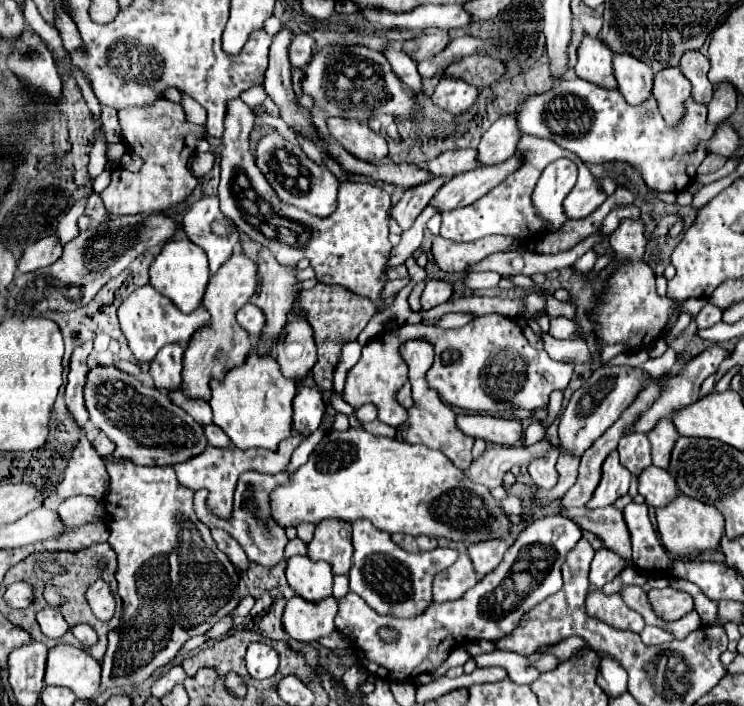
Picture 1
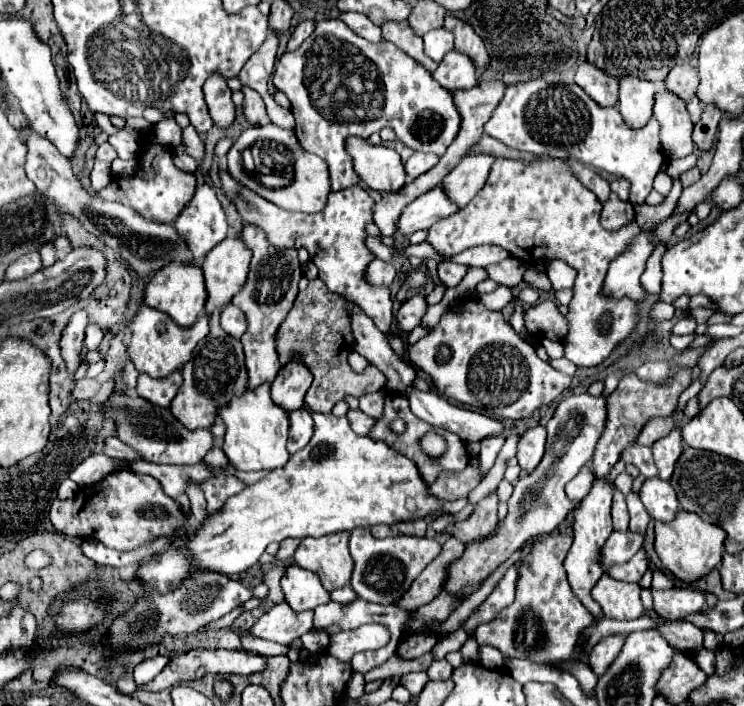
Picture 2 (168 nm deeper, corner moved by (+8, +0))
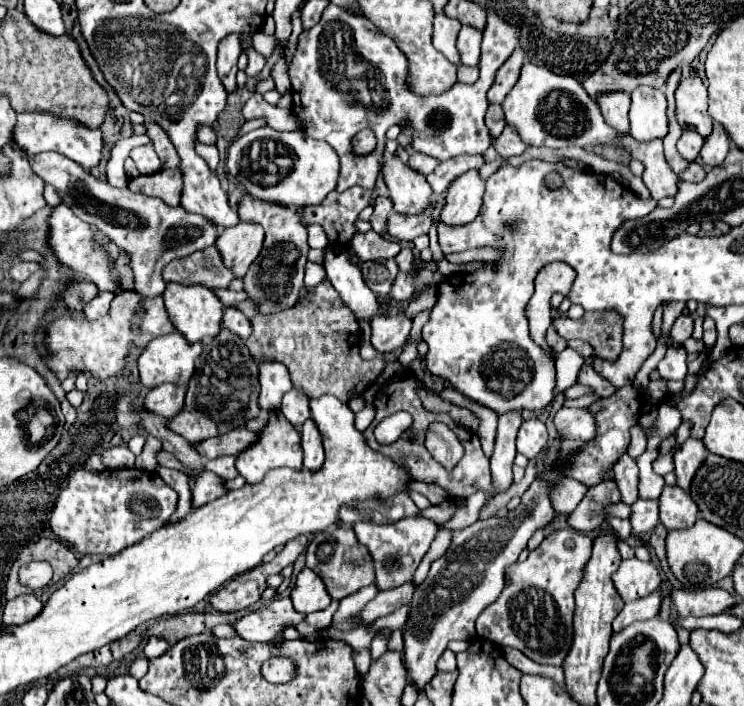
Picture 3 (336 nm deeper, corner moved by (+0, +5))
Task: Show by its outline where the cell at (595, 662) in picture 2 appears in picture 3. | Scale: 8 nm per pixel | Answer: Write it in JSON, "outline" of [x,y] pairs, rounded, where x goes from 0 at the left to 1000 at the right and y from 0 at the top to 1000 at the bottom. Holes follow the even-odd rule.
{"outline":[[[884,834],[884,837],[879,837],[876,843],[871,843],[866,848],[858,848],[852,854],[841,854],[839,863],[831,868],[831,874],[823,882],[825,897],[836,894],[839,888],[844,888],[852,880],[866,880],[866,877],[882,874],[884,863],[887,863],[887,851],[890,851],[890,840]]]}

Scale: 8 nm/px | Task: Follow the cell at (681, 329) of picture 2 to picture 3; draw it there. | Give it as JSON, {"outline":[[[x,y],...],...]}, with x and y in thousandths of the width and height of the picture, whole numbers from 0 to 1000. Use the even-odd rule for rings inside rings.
{"outline":[[[914,446],[901,469],[901,475],[911,483],[911,486],[919,486],[927,475],[930,475],[930,466],[933,466],[933,452],[930,446]]]}

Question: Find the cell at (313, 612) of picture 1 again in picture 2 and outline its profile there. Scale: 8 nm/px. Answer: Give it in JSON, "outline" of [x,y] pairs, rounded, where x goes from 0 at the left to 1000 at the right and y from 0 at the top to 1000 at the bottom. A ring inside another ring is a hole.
{"outline":[[[379,853],[355,867],[347,881],[333,892],[333,898],[374,912],[390,912],[414,892],[419,892],[419,867],[398,870],[384,853]]]}

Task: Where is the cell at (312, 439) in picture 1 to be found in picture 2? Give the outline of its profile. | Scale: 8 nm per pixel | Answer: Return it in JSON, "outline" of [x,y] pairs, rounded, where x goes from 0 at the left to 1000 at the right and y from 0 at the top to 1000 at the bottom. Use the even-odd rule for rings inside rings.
{"outline":[[[351,666],[347,669],[319,667],[316,674],[331,687],[337,687],[355,677],[355,674],[358,674],[358,671],[360,671],[362,669],[362,666]]]}

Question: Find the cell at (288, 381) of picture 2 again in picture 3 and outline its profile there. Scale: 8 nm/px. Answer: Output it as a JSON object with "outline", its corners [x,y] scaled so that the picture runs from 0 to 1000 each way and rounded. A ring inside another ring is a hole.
{"outline":[[[395,548],[392,554],[387,554],[387,559],[382,559],[379,574],[376,574],[376,582],[382,585],[382,591],[395,605],[403,605],[417,591],[414,562],[409,559],[409,554],[401,554],[401,548]]]}

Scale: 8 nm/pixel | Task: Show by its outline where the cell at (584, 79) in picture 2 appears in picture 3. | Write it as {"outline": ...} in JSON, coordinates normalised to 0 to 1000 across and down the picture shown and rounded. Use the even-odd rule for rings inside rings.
{"outline":[[[812,129],[812,135],[801,135],[806,157],[817,177],[831,183],[833,188],[844,188],[844,154],[847,154],[847,132],[839,129]]]}

